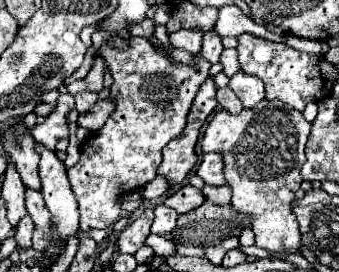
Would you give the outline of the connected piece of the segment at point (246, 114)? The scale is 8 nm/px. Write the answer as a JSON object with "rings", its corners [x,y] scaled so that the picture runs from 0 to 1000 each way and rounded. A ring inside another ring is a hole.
{"rings":[[[773,364],[743,401],[714,401],[702,423],[643,408],[614,452],[596,511],[596,555],[678,563],[673,680],[684,695],[684,761],[743,805],[755,901],[796,930],[885,930],[885,849],[873,798],[855,776],[867,710],[885,695],[885,614],[897,607],[897,533],[914,489],[914,452],[891,408],[850,401],[826,371]]]}

